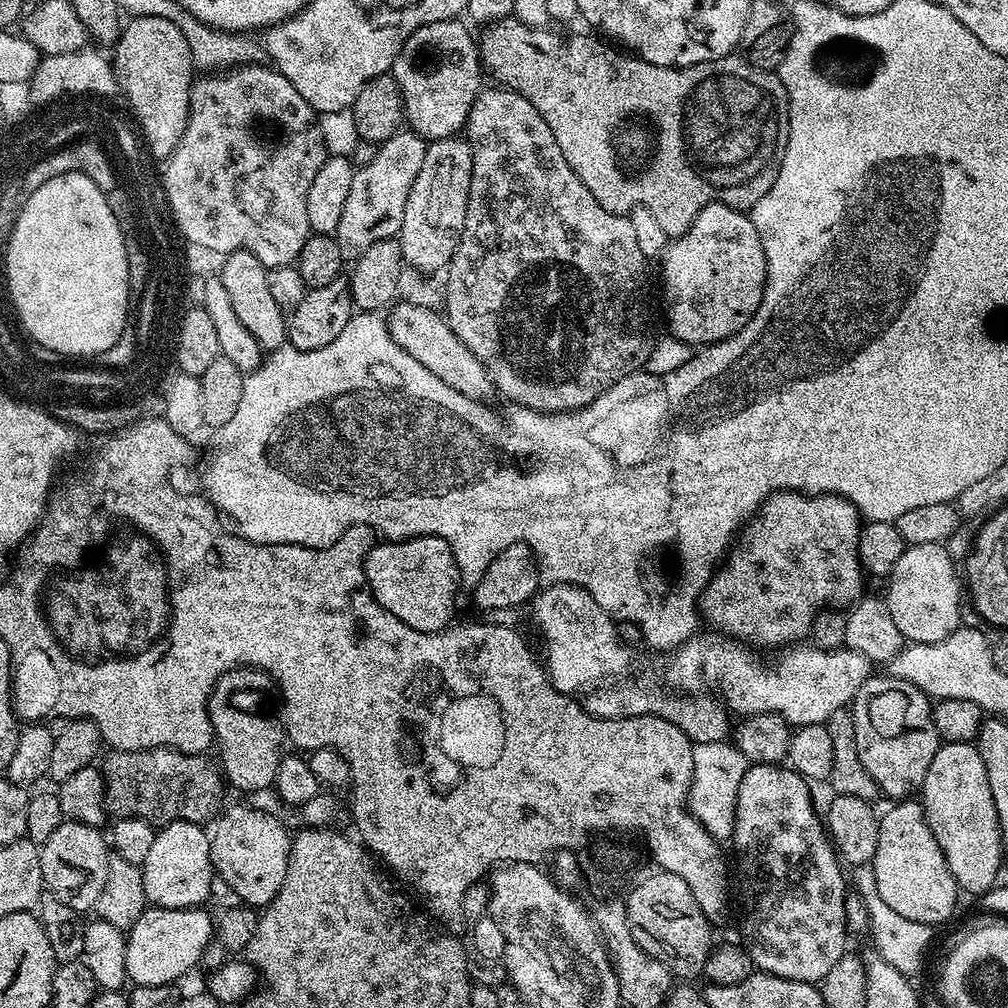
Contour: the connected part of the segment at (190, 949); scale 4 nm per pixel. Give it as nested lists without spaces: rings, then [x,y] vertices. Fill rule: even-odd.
[[[149,906],[134,922],[132,928],[127,929],[126,939],[126,968],[129,981],[133,985],[145,984],[146,986],[162,986],[179,981],[179,976],[184,976],[192,967],[200,964],[206,946],[214,938],[214,920],[204,913],[203,907],[198,908],[158,908]]]

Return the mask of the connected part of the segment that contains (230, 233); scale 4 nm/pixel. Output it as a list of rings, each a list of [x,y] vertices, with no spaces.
[[[241,66],[235,70],[225,71],[223,74],[204,74],[192,85],[192,108],[188,114],[188,125],[182,134],[182,142],[174,150],[174,154],[168,157],[163,165],[164,178],[162,185],[167,188],[172,196],[169,206],[175,220],[177,231],[192,243],[206,246],[207,249],[218,251],[221,254],[246,250],[258,258],[267,269],[277,268],[283,264],[291,264],[296,261],[302,246],[308,241],[310,229],[306,218],[306,194],[310,194],[310,182],[314,182],[314,174],[322,170],[326,159],[324,139],[320,133],[320,125],[311,108],[294,90],[294,86],[288,79],[277,72],[275,67],[260,68],[264,66]]]

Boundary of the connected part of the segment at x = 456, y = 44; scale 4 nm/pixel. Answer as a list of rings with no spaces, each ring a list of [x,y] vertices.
[[[453,18],[446,22],[430,22],[414,30],[414,34],[410,34],[410,38],[404,43],[398,58],[392,64],[390,75],[398,82],[398,90],[402,94],[407,127],[428,142],[457,135],[467,125],[476,95],[482,91],[480,50],[474,36],[468,33],[467,26],[460,23],[464,22]]]

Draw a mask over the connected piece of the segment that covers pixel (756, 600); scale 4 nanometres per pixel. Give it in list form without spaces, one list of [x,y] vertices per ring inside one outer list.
[[[781,490],[773,492],[763,504],[760,505],[760,511],[744,525],[739,533],[738,539],[733,543],[730,551],[725,555],[722,563],[712,573],[710,582],[704,587],[704,592],[700,595],[698,605],[699,615],[709,624],[709,629],[723,634],[737,642],[743,641],[743,636],[753,636],[760,644],[784,644],[783,646],[792,646],[803,636],[807,637],[812,630],[812,624],[820,612],[825,611],[826,606],[832,610],[840,610],[845,606],[861,599],[865,595],[864,580],[866,573],[860,567],[860,531],[862,529],[862,517],[860,511],[856,509],[846,499],[845,496],[834,496],[831,494],[805,494],[803,492],[794,492],[791,490]]]

